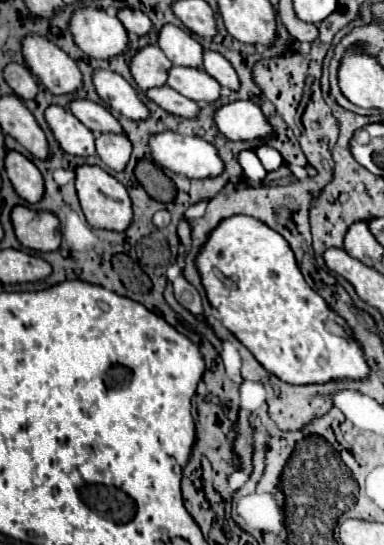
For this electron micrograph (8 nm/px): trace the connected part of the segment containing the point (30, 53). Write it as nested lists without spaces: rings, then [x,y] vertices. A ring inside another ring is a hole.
[[[37,34],[23,40],[23,58],[39,82],[55,96],[75,94],[83,86],[83,76],[77,62],[53,42]]]

